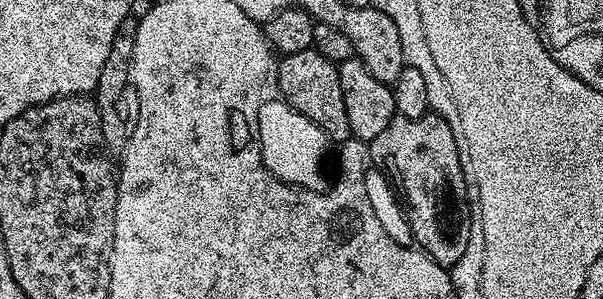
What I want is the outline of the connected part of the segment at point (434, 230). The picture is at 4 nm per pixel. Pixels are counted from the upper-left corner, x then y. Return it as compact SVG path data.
M432 114L423 118L403 118L396 115L387 130L383 130L379 138L368 141L368 145L372 167L385 171L386 178L393 183L394 190L405 203L405 216L409 219L409 232L413 235L412 243L426 252L441 268L453 269L455 262L459 262L459 257L463 255L463 250L467 250L467 238L471 234L471 205L465 198L467 170L461 164L462 156L451 134L451 126L447 126L441 116Z

